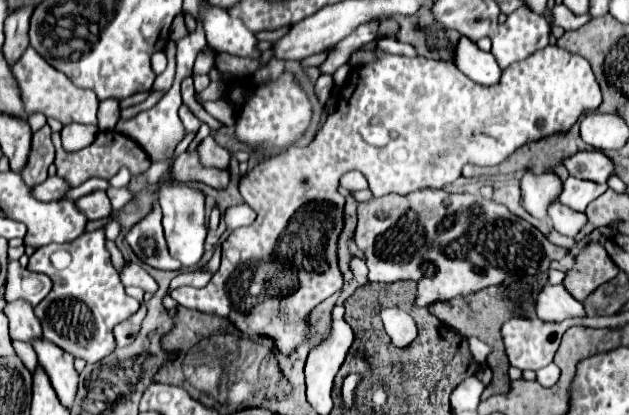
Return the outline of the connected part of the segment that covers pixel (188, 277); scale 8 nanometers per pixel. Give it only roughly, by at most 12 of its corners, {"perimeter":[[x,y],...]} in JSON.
{"perimeter":[[199,268],[180,273],[171,281],[167,294],[183,285],[202,288],[212,273]]}

